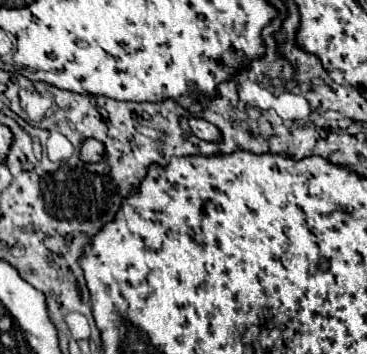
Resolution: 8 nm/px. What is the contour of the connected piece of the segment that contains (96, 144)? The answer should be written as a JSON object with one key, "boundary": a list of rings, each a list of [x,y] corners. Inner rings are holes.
{"boundary":[[[83,140],[81,144],[81,160],[83,162],[97,162],[103,156],[103,144],[99,140]]]}

